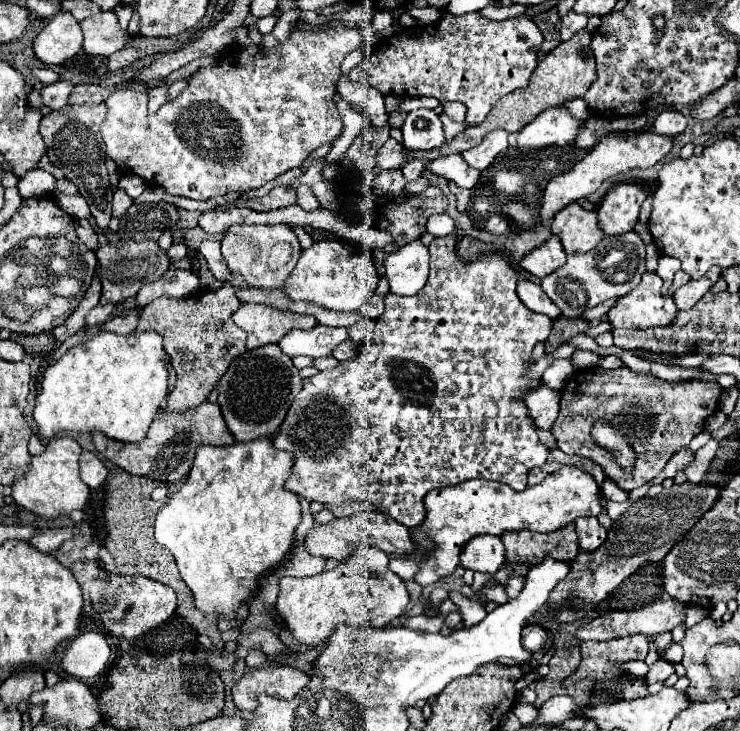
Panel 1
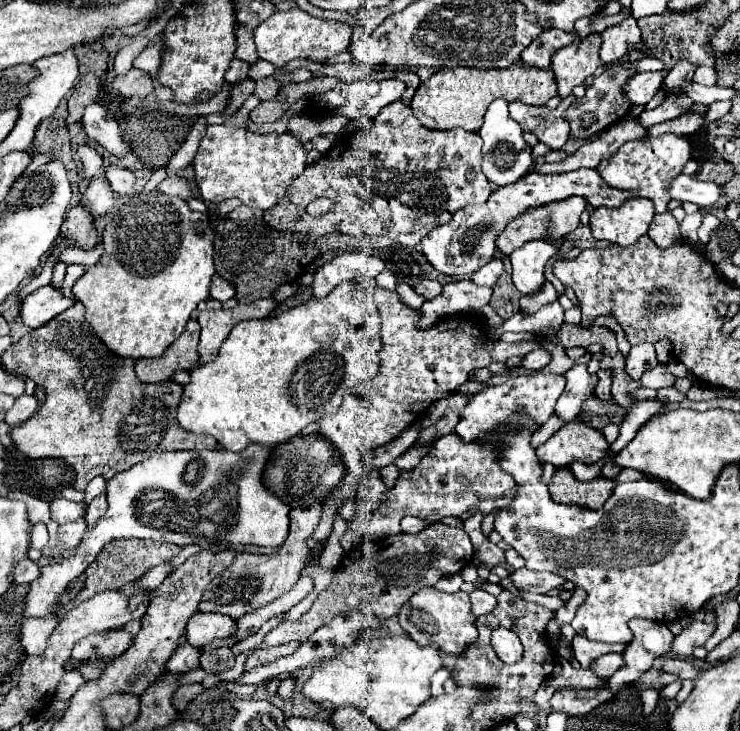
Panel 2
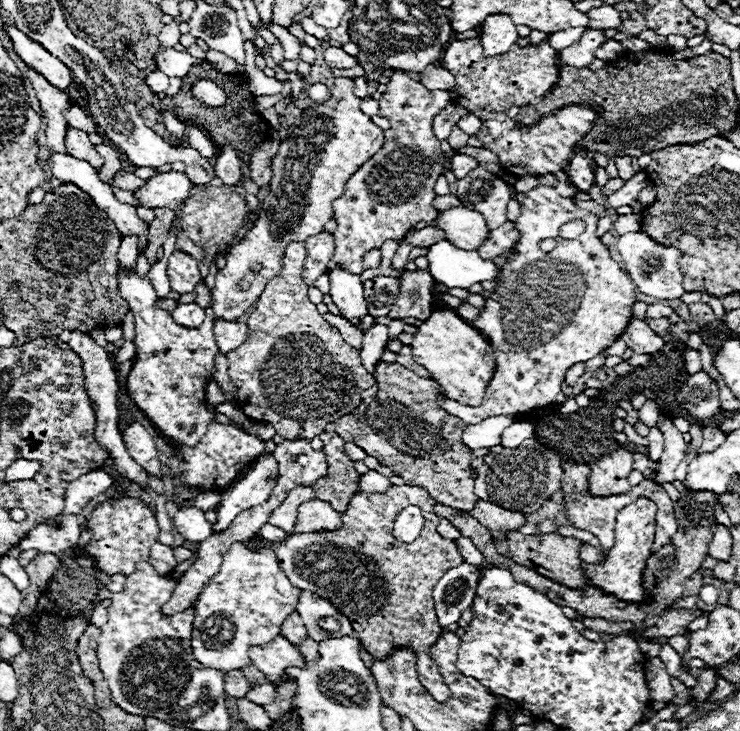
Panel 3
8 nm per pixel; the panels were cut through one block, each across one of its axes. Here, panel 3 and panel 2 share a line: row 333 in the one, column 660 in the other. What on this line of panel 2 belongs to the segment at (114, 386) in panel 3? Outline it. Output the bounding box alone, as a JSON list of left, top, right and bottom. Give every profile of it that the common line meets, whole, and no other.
[624,72,662,104]

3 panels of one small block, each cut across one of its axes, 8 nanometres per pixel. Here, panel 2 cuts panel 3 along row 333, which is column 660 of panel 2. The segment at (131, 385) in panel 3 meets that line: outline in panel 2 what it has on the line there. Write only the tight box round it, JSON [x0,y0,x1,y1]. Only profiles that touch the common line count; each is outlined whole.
[598,134,690,212]

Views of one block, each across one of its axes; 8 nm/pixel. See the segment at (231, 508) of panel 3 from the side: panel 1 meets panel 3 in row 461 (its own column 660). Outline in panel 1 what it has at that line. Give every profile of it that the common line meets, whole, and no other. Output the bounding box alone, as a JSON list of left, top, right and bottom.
[656,256,680,282]

